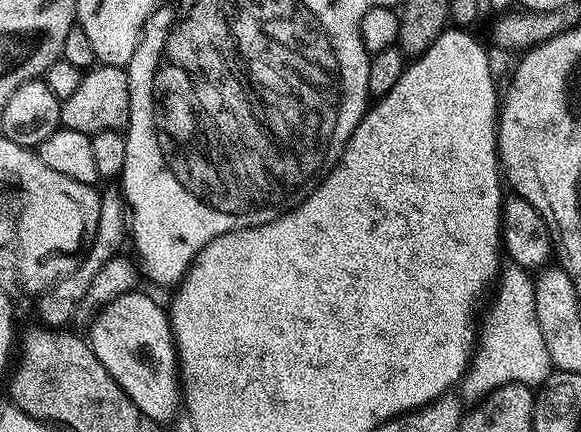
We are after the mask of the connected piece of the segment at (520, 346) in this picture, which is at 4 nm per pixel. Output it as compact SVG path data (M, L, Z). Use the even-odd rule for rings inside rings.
M508 266L508 269L501 271L498 276L500 285L496 288L496 297L484 316L484 325L479 325L478 339L474 344L474 351L470 359L467 371L462 377L462 396L465 401L479 402L494 390L498 390L504 384L527 384L529 386L543 385L553 371L550 362L550 354L546 354L546 342L542 342L542 330L538 330L538 318L534 310L534 284L526 277L525 269L515 266Z

